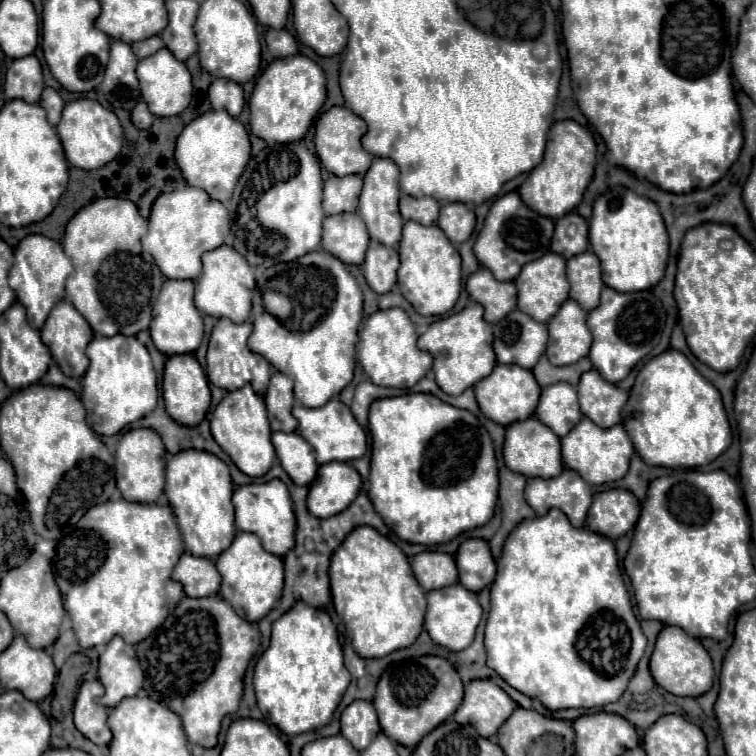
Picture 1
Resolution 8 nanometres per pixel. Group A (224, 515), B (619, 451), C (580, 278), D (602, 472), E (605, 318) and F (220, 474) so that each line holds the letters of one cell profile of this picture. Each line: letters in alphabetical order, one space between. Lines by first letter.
A F
B D
C
E

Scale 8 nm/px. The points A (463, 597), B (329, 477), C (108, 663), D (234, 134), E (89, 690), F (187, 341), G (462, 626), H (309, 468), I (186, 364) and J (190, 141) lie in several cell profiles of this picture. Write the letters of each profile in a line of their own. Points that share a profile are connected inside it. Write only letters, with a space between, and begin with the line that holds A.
A G
B
C
D J
E
F
H
I

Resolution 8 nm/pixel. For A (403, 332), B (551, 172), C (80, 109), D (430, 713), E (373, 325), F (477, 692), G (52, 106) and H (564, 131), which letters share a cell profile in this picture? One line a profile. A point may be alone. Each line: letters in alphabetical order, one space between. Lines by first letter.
A E
B H
C
D
F
G

